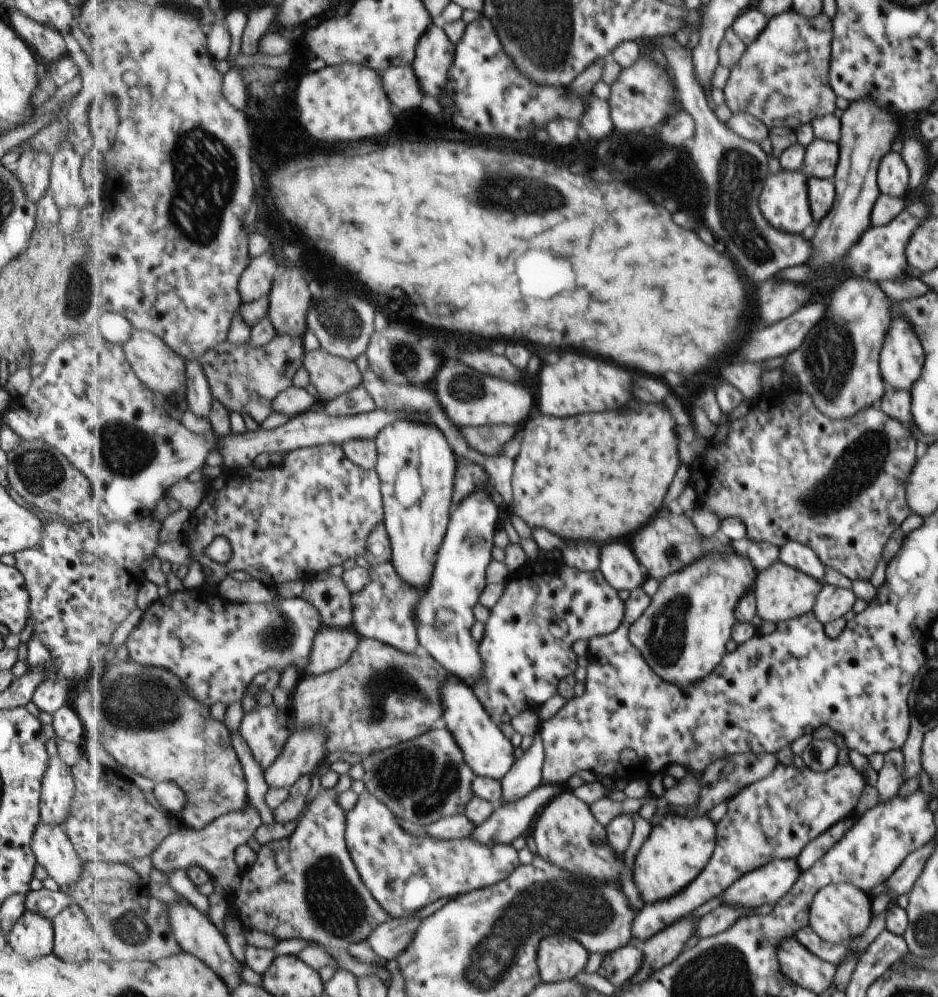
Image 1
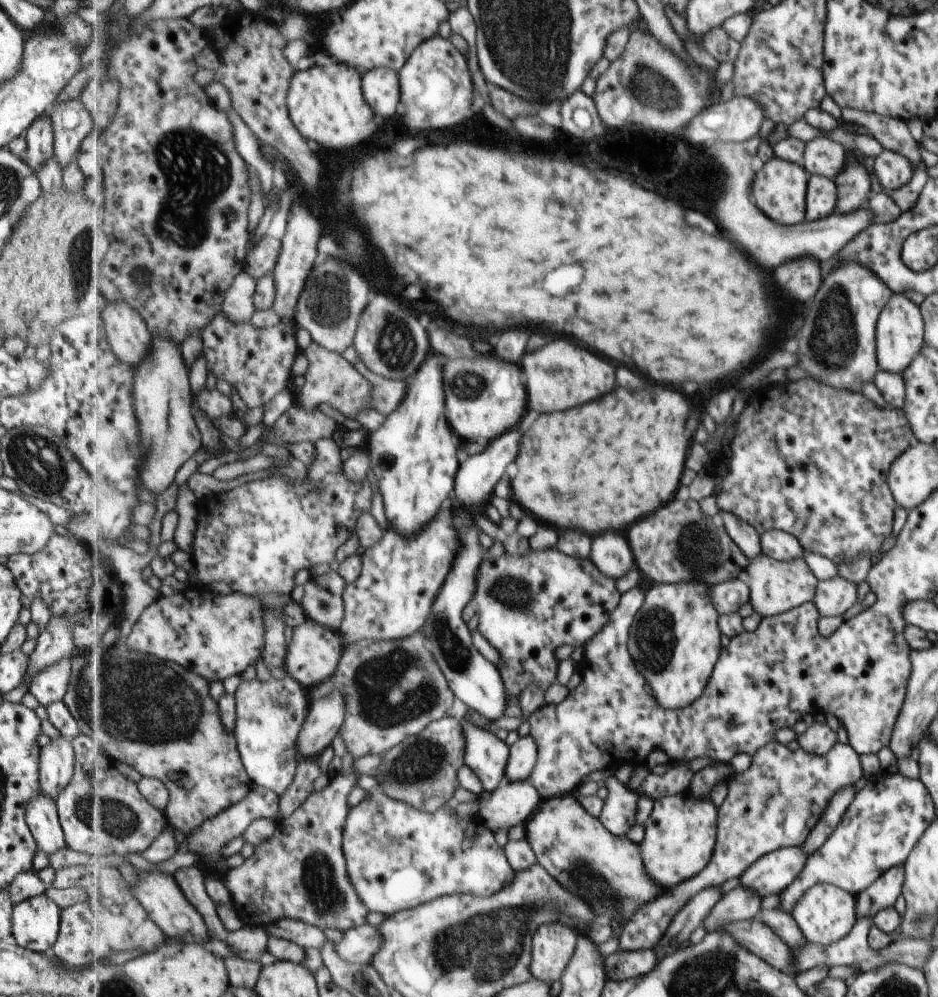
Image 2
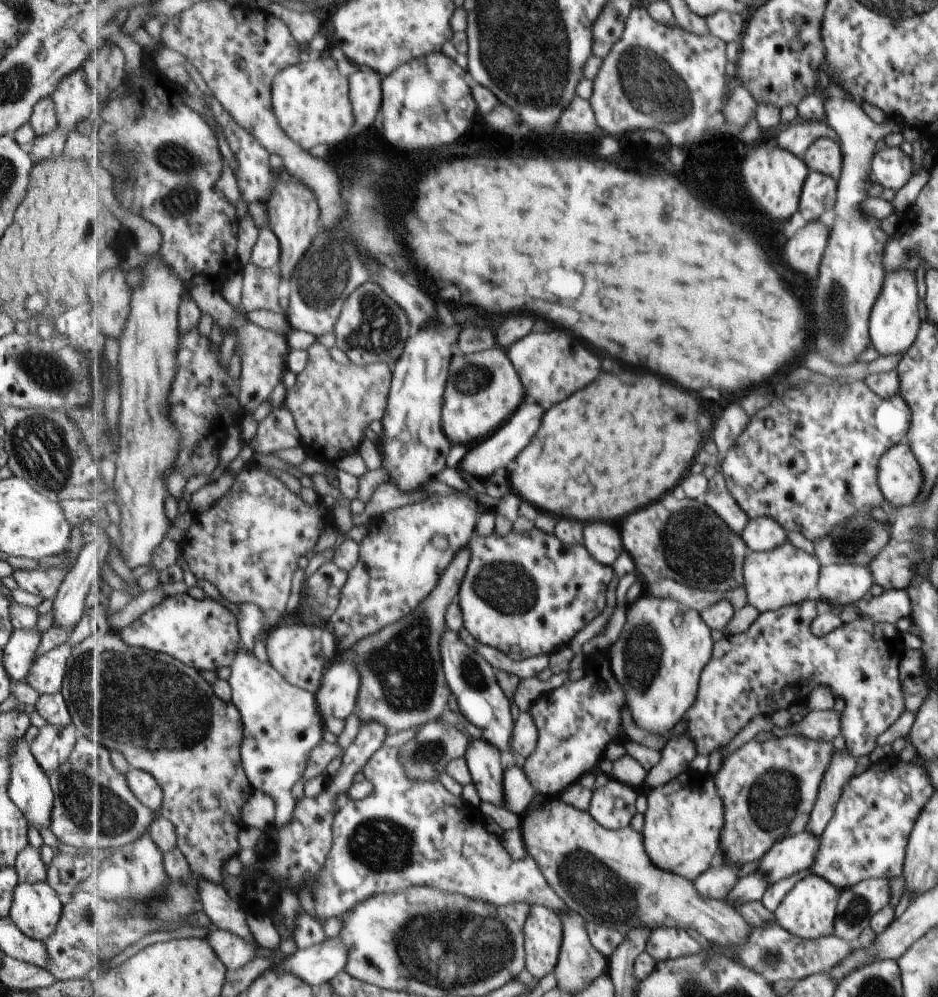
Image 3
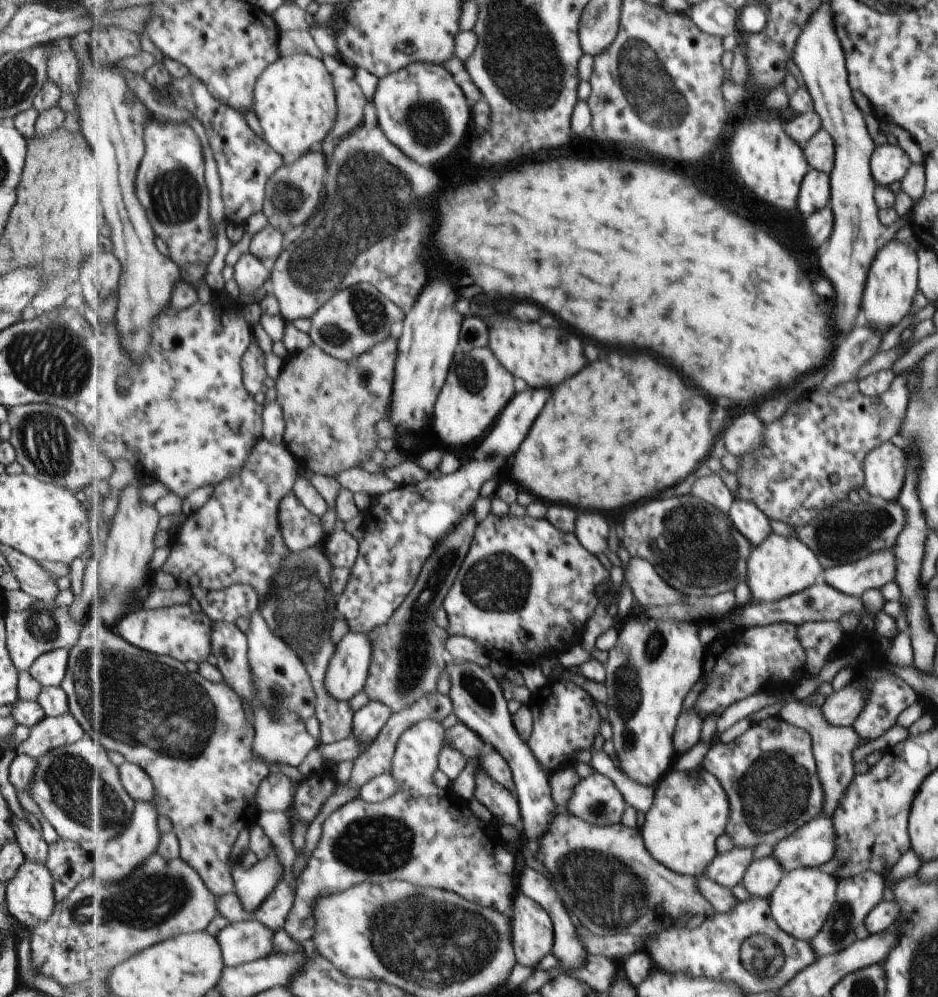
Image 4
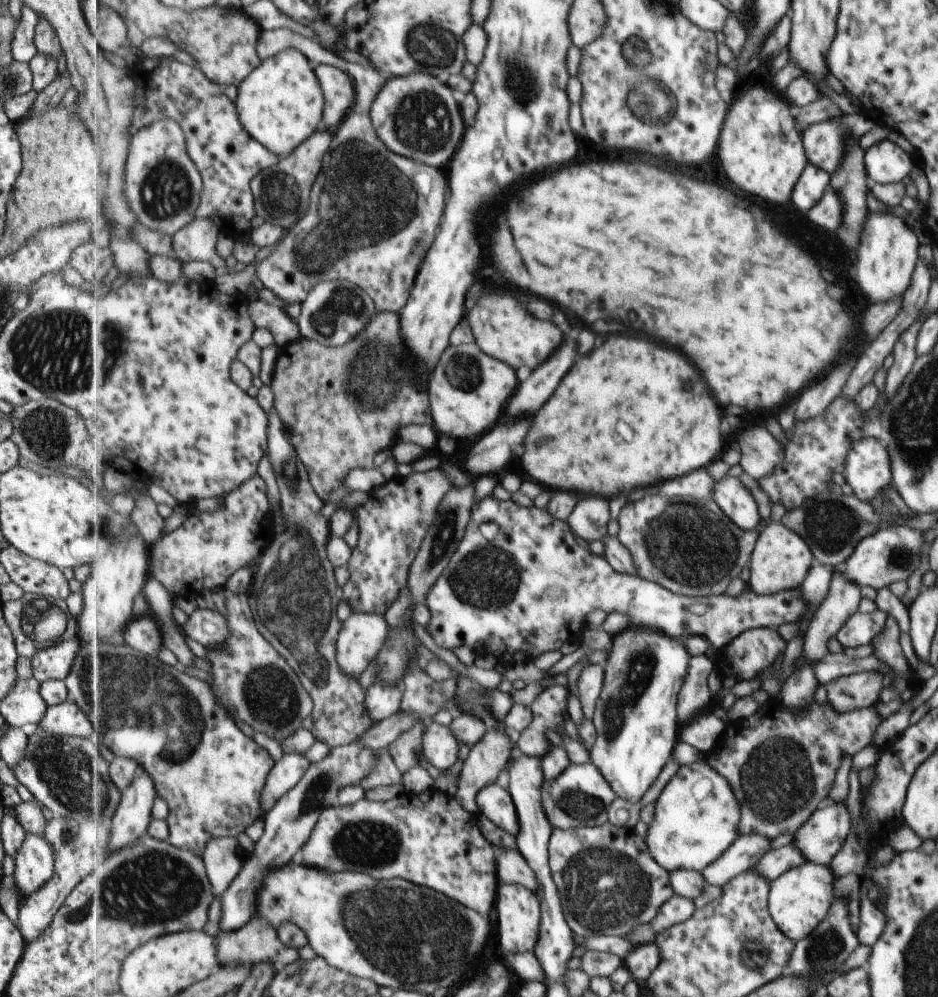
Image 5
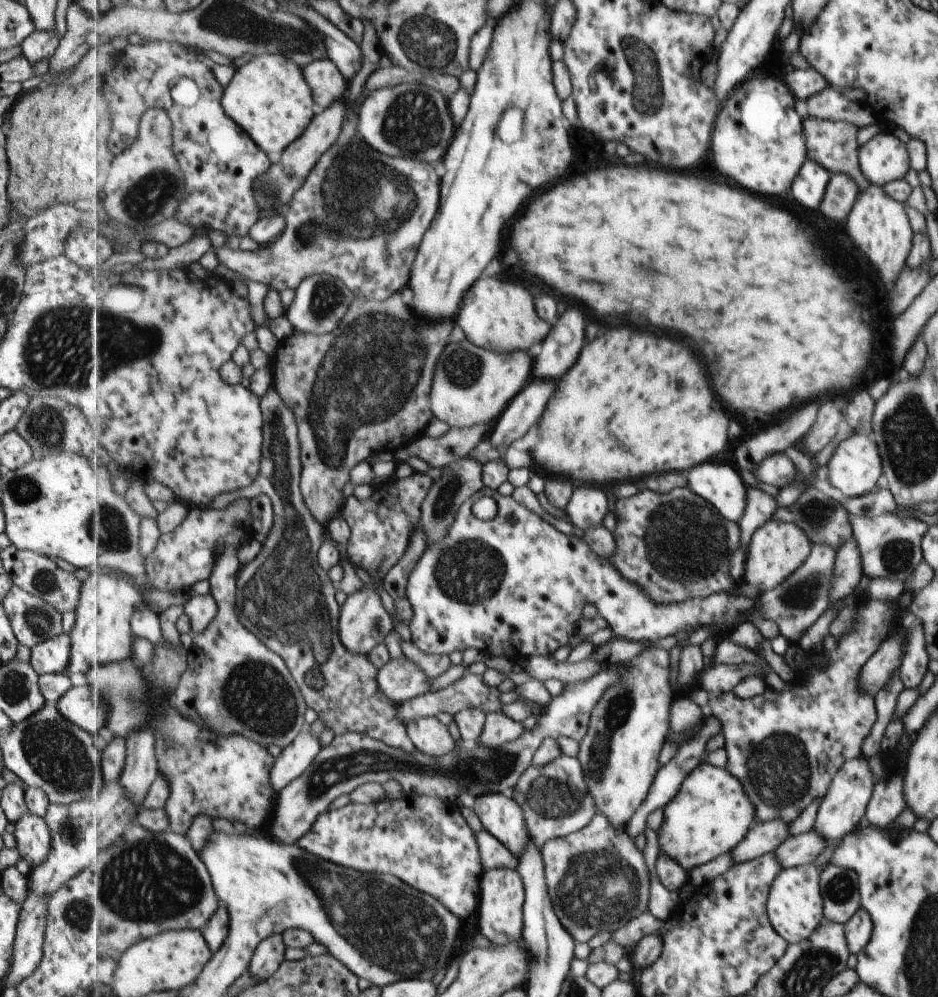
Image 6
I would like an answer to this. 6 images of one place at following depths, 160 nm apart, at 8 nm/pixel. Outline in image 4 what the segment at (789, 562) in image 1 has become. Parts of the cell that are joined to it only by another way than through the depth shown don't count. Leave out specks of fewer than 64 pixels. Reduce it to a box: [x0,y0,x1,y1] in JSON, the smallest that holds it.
[729,498,772,546]

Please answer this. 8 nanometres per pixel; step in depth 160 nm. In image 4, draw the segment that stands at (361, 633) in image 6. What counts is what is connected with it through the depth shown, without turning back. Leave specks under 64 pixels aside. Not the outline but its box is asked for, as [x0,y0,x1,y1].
[324,630,373,701]

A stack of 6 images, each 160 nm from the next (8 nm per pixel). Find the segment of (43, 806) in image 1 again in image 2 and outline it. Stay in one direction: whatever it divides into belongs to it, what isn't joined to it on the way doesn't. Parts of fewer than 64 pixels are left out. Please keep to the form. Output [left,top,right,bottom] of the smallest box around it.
[38,737,74,800]

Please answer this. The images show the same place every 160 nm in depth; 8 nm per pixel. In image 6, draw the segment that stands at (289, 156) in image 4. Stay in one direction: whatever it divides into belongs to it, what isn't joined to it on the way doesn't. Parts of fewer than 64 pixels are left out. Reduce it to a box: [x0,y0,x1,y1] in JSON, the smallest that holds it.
[221,54,318,165]

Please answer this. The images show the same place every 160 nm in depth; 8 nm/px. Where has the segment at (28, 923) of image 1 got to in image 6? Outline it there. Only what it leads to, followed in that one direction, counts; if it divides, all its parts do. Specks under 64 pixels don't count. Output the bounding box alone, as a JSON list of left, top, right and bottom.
[10,811,50,868]

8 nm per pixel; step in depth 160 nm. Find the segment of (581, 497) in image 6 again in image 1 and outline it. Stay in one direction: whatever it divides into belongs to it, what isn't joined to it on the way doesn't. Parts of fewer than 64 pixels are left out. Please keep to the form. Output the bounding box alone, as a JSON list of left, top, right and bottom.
[600,542,645,593]

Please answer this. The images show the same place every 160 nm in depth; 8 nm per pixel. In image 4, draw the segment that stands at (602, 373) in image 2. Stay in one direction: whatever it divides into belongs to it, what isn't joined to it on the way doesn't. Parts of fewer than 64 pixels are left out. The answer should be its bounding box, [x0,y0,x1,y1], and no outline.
[489,314,587,388]

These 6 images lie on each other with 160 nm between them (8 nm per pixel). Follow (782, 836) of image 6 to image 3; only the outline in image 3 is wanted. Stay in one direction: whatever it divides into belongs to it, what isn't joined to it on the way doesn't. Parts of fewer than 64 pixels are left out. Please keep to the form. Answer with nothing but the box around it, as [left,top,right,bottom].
[694,862,739,901]

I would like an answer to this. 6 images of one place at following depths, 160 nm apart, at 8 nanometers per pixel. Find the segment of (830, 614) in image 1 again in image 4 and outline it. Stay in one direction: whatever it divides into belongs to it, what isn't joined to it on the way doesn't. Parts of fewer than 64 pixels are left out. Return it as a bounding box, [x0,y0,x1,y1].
[824,550,897,597]

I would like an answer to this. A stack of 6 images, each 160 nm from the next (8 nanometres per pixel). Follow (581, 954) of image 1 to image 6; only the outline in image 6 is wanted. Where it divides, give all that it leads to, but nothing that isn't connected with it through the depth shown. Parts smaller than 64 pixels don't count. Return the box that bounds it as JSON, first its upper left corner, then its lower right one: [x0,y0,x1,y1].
[479,868,526,944]

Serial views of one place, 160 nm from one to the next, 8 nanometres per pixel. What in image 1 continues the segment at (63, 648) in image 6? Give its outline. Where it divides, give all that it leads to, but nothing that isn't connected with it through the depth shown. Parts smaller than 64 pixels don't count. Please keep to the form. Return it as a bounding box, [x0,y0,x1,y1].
[30,677,73,715]

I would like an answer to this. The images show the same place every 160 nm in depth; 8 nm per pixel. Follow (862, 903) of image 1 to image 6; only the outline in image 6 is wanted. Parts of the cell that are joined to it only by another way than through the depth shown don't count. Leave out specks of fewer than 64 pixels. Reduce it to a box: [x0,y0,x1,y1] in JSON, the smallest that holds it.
[766,863,822,944]

